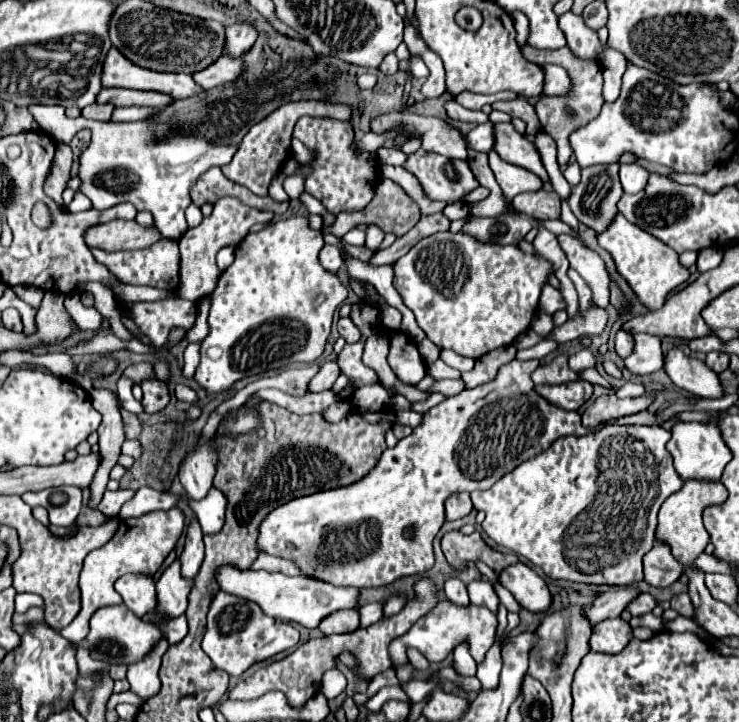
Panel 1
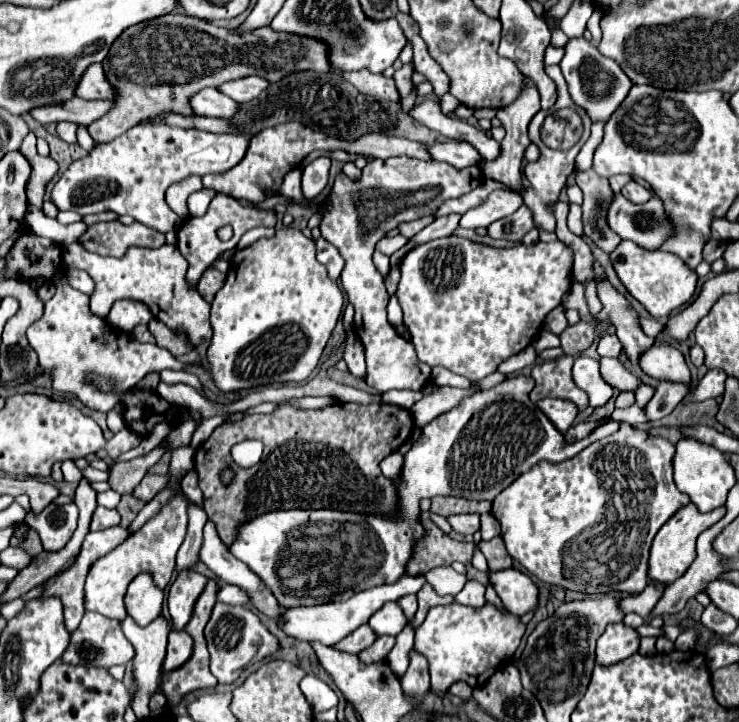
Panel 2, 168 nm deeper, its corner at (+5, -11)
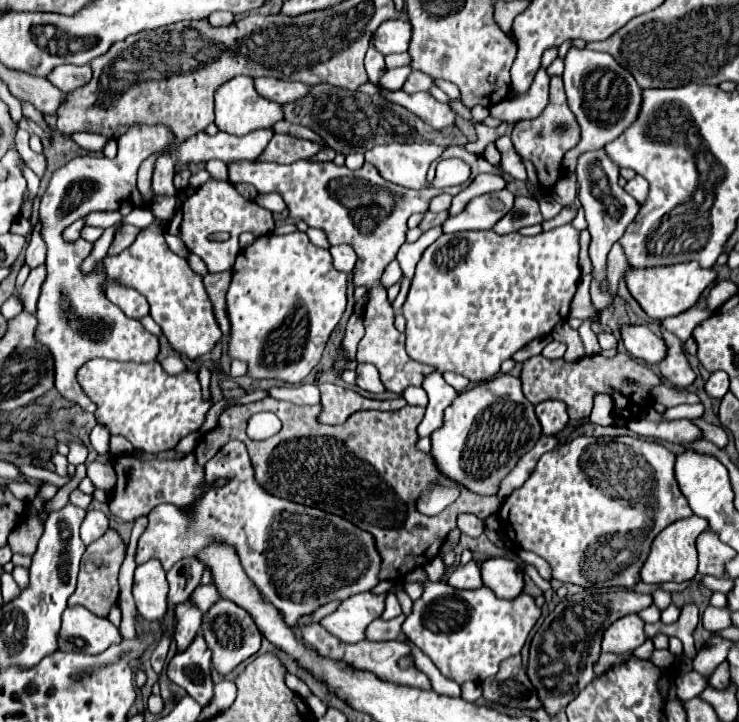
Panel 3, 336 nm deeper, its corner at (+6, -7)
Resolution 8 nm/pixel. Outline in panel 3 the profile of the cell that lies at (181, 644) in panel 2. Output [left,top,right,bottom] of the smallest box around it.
[166,634,214,706]

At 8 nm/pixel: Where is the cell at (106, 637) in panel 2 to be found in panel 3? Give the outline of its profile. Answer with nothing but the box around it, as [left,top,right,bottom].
[58,606,120,654]

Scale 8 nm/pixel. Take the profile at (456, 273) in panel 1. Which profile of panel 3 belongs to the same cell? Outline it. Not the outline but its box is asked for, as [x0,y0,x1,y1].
[402,224,580,382]

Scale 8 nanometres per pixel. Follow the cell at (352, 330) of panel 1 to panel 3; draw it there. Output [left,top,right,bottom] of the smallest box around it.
[356,364,386,392]

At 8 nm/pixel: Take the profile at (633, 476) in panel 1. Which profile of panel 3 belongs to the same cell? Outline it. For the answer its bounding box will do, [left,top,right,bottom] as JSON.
[498,436,692,588]

